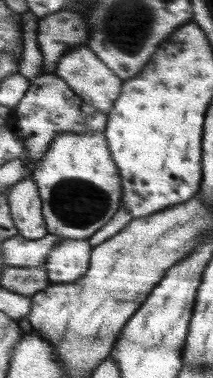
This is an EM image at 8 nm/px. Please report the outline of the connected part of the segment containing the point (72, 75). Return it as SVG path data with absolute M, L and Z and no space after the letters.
M84 45L66 51L65 56L62 56L61 60L58 61L55 74L65 79L65 81L69 83L69 86L78 95L81 95L86 103L89 103L100 111L104 111L107 115L110 109L113 108L114 101L121 96L121 89L124 88L124 80L118 78L118 75L114 74L114 71L110 70L110 68L94 54L93 50L90 50L90 47Z

